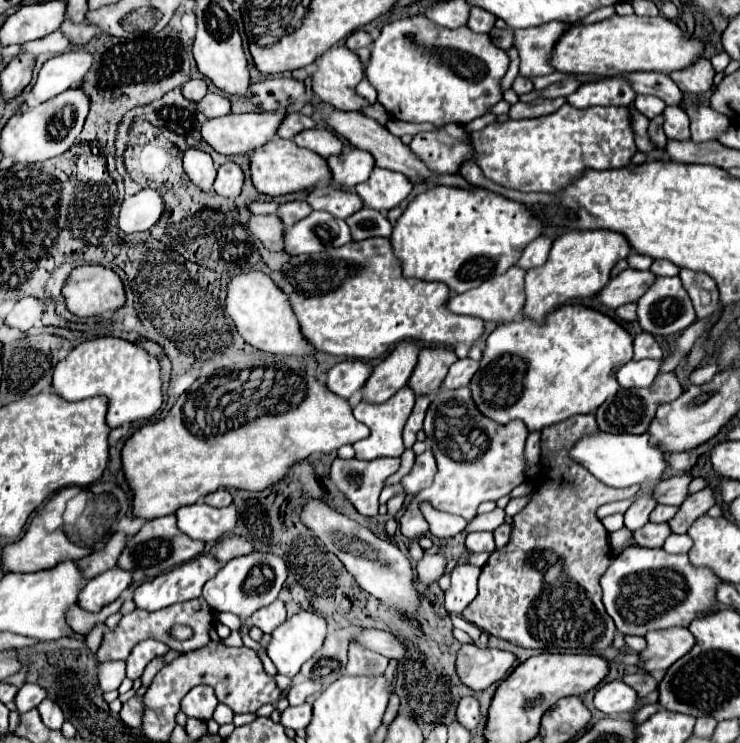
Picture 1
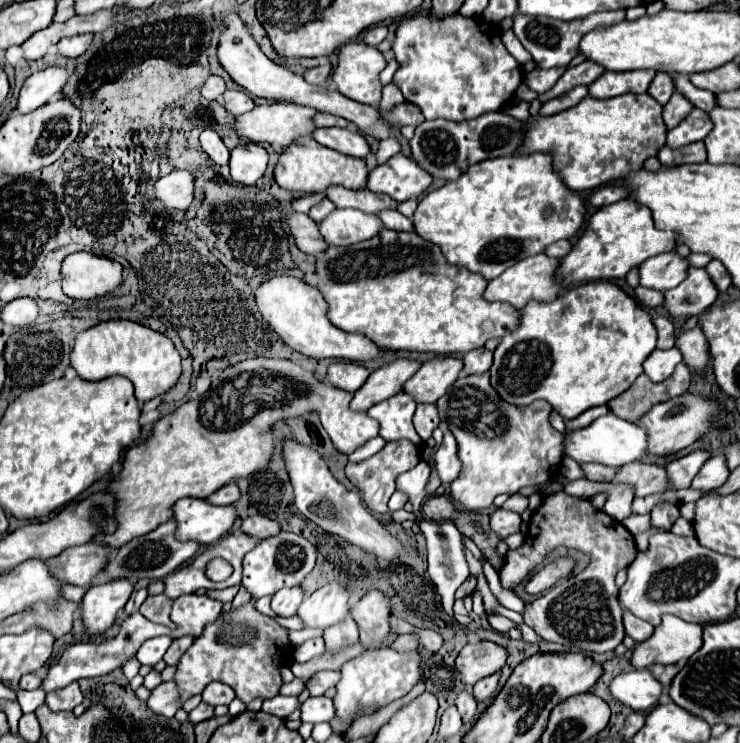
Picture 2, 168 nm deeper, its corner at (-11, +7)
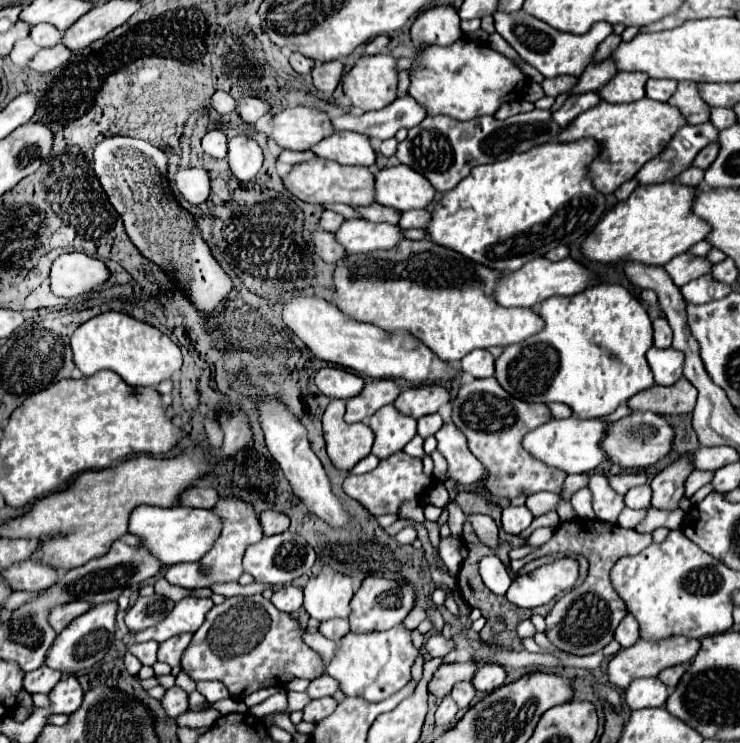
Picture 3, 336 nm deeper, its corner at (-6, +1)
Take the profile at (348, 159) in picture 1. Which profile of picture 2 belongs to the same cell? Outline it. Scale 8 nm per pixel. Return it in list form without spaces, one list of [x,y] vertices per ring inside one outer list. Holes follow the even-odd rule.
[[[390,136],[390,138],[386,138],[386,140],[380,140],[380,148],[378,148],[378,152],[376,152],[376,158],[378,158],[378,164],[384,164],[384,162],[388,162],[394,154],[398,154],[400,152],[400,142],[394,138],[394,136]]]

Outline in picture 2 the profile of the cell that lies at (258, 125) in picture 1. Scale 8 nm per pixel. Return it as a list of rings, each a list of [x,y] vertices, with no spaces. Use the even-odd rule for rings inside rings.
[[[274,102],[270,106],[256,106],[252,112],[236,118],[236,132],[250,142],[268,142],[268,144],[276,144],[276,146],[290,146],[300,136],[312,136],[312,132],[316,130],[316,124],[312,120],[314,114],[316,114],[314,108],[296,106],[290,102]]]

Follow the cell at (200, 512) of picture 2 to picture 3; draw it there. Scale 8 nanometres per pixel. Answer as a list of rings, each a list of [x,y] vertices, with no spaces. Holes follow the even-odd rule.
[[[139,506],[131,514],[129,532],[139,536],[143,544],[155,554],[165,566],[179,564],[179,562],[197,562],[203,554],[215,544],[219,538],[221,522],[213,510],[199,510],[199,508],[159,508],[159,506]]]

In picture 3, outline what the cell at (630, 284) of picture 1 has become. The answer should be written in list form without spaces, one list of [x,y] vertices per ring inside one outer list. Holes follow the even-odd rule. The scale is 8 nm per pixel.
[[[689,252],[685,254],[679,254],[675,258],[671,258],[665,266],[667,274],[671,276],[671,280],[675,282],[675,286],[685,286],[687,282],[711,272],[711,264],[707,258],[697,258],[697,256],[691,256]]]

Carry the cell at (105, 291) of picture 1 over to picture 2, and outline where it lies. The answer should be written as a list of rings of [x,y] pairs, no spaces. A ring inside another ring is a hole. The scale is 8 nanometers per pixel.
[[[74,252],[62,262],[62,290],[70,298],[98,298],[122,282],[122,266],[116,260],[92,252]]]

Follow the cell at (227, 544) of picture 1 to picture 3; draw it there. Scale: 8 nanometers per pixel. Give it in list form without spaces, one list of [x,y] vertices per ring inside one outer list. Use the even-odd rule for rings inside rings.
[[[267,510],[267,512],[259,514],[259,522],[261,522],[261,528],[263,528],[265,536],[281,534],[289,528],[289,518],[285,514],[273,512],[273,510]]]

